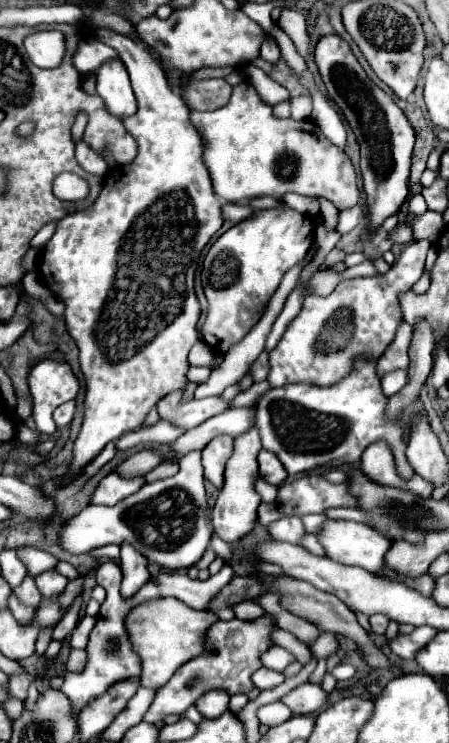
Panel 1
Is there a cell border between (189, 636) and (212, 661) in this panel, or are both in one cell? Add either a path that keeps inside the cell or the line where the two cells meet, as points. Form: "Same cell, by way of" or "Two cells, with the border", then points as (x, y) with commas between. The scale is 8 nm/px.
Two cells, with the border (155, 690), (169, 682), (173, 674), (183, 664), (211, 651), (208, 647), (207, 634), (209, 628), (219, 620)

